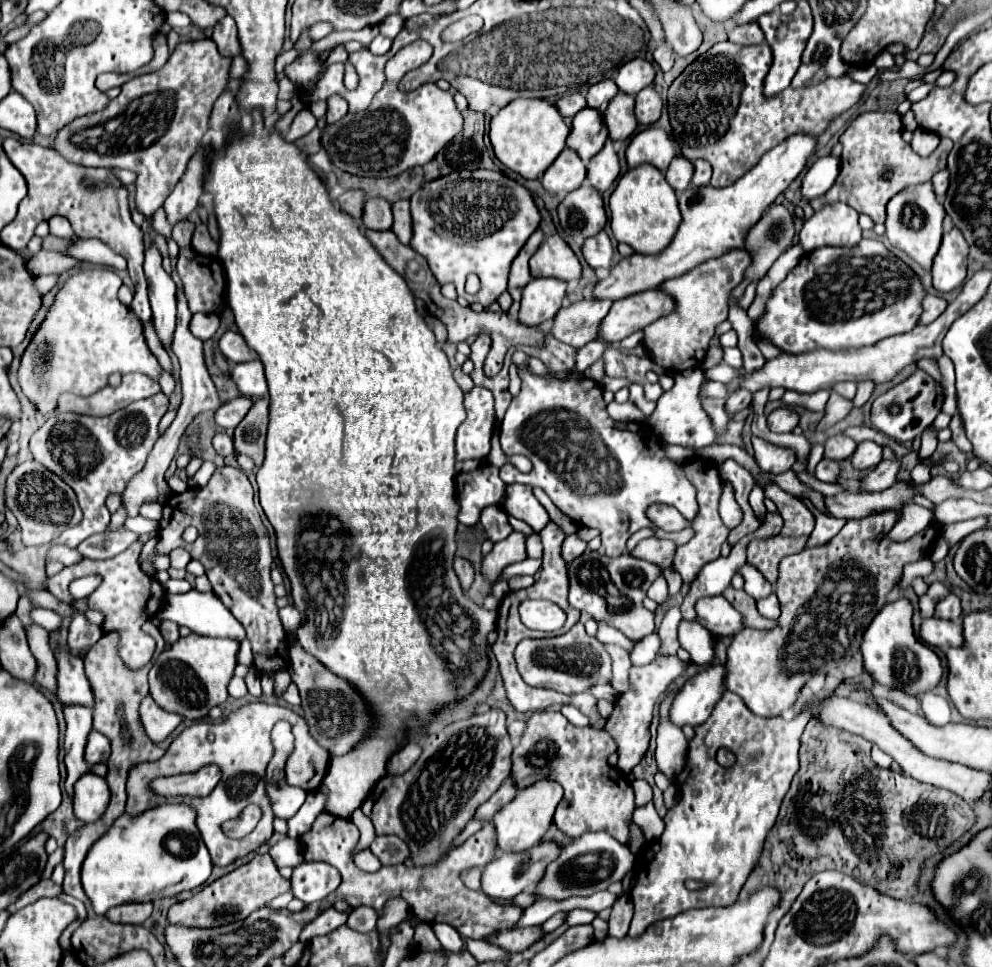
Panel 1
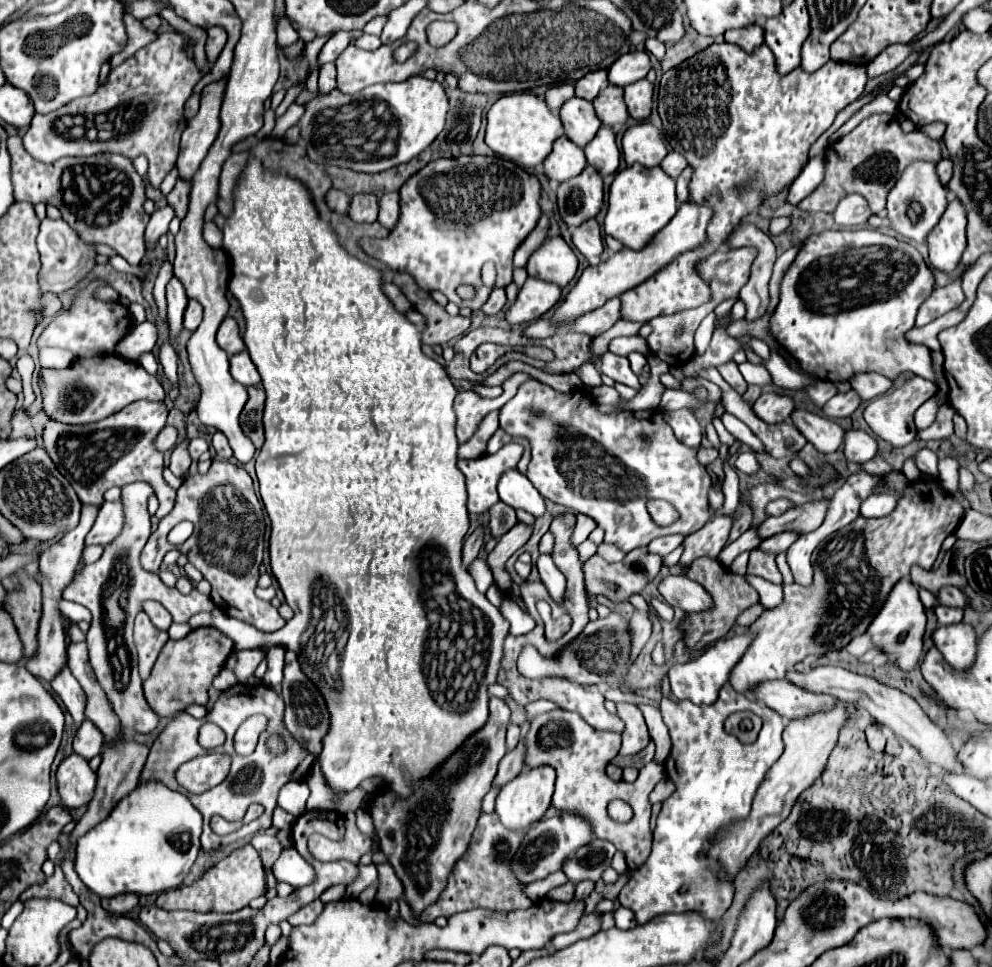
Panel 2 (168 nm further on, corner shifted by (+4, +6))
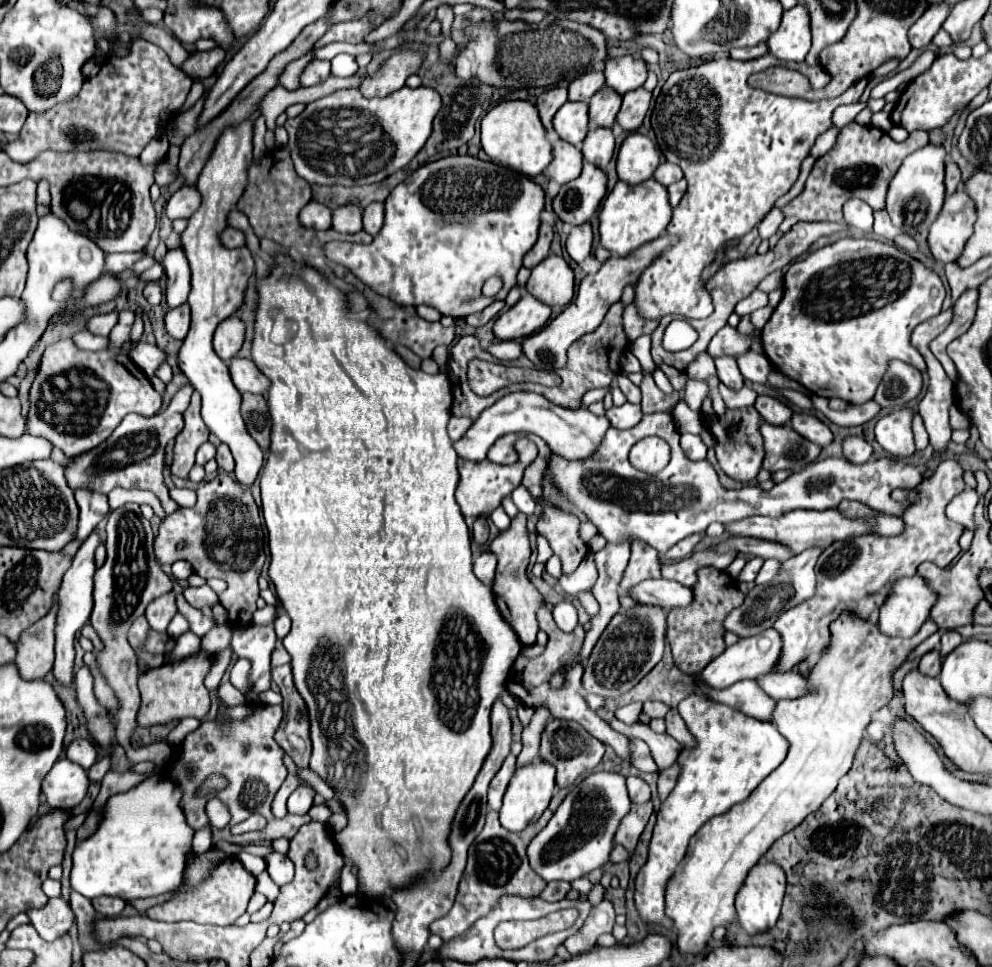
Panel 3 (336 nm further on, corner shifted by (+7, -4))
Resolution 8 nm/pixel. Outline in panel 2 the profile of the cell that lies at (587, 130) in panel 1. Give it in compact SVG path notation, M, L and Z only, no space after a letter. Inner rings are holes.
M577 96L569 100L569 104L563 104L559 118L565 126L565 136L573 140L579 148L585 148L601 128L601 120L597 120L593 104Z

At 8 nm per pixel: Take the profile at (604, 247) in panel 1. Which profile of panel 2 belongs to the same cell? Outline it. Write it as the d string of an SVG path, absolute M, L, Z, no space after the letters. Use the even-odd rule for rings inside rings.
M587 220L573 232L573 244L575 248L585 256L601 256L603 252L603 240L601 240L601 228L597 220Z

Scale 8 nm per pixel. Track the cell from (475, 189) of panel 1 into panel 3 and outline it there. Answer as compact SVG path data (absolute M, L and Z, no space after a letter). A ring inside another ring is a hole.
M446 156L424 164L390 192L384 200L384 226L368 246L328 242L324 254L328 260L346 266L376 294L400 306L426 304L436 308L442 316L466 318L468 314L484 310L494 300L504 300L510 288L516 286L522 258L536 244L542 208L544 190L528 176L474 156ZM490 276L500 276L504 286L496 296L486 298L482 286Z

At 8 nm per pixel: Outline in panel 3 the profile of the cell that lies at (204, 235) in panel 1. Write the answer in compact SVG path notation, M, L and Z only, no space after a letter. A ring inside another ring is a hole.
M228 228L224 234L222 234L222 244L226 248L240 248L246 244L246 238L244 238L244 232L242 230L236 230L236 228Z

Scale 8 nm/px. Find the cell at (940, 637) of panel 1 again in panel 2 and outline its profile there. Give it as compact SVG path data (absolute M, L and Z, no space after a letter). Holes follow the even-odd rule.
M959 622L959 624L949 624L949 626L937 626L931 638L953 668L961 670L973 664L975 630L969 624Z

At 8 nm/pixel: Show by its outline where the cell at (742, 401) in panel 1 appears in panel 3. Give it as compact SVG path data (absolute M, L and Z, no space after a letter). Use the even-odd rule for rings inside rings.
M732 356L716 358L716 370L718 370L718 378L722 380L724 386L728 386L732 390L740 390L744 386L744 378L740 374L736 358L732 358Z

